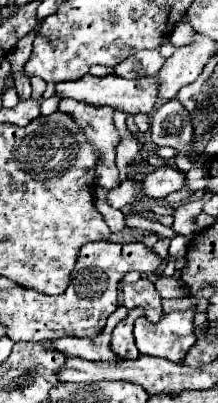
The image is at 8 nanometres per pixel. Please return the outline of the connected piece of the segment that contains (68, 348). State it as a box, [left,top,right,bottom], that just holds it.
[50,306,128,362]

